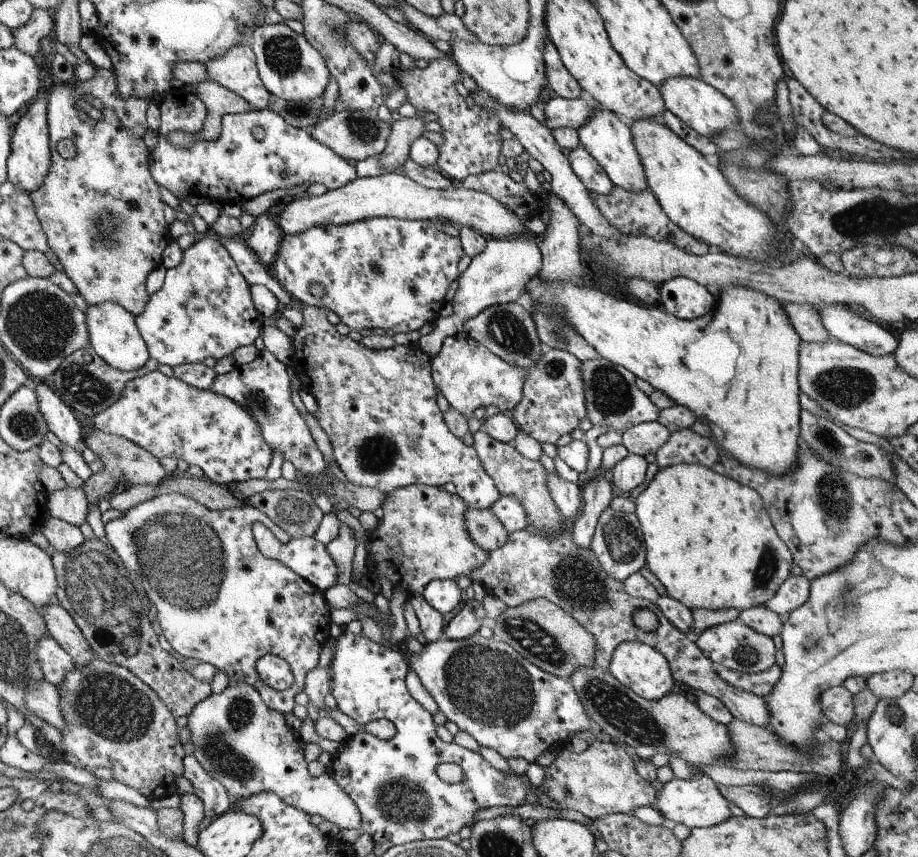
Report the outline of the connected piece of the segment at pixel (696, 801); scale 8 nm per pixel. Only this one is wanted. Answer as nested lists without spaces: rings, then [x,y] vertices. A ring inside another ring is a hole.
[[[699,776],[694,780],[673,778],[657,791],[656,802],[652,804],[652,808],[656,808],[667,818],[668,825],[683,824],[690,829],[715,826],[733,817],[730,802],[722,796],[716,783],[708,776]]]

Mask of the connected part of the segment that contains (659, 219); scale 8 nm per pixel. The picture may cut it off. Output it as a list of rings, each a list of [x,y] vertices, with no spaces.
[[[614,186],[612,192],[606,194],[606,196],[590,192],[590,198],[592,198],[594,204],[598,204],[602,216],[604,216],[612,226],[616,226],[623,235],[644,234],[644,236],[648,236],[648,238],[652,238],[652,240],[656,242],[671,241],[677,248],[694,255],[706,255],[711,251],[711,248],[704,244],[704,242],[692,238],[690,234],[686,234],[684,230],[678,228],[664,213],[656,196],[654,196],[649,189],[642,191],[626,191],[618,188],[618,186]]]

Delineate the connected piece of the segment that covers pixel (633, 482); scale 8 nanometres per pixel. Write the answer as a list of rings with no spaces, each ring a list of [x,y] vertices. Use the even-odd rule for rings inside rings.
[[[630,453],[620,460],[609,472],[612,486],[625,494],[631,494],[632,490],[640,486],[646,479],[648,463],[646,458]]]

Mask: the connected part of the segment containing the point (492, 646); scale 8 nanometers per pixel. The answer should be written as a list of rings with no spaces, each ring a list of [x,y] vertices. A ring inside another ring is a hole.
[[[476,633],[464,640],[443,638],[424,644],[420,654],[407,658],[409,668],[416,672],[422,686],[436,700],[439,712],[460,731],[470,734],[480,746],[496,750],[504,759],[521,757],[532,764],[545,751],[564,748],[575,734],[595,729],[572,682],[542,671],[495,637],[486,639]]]

